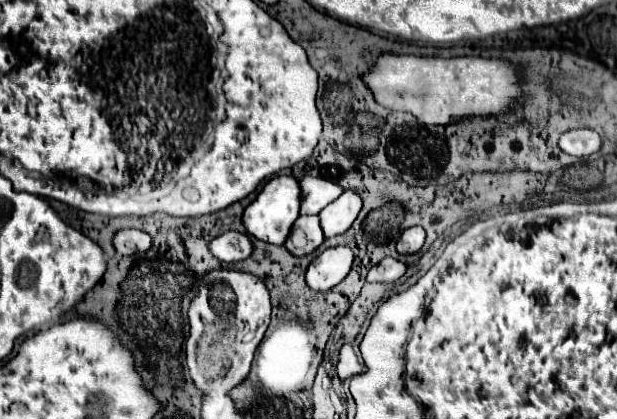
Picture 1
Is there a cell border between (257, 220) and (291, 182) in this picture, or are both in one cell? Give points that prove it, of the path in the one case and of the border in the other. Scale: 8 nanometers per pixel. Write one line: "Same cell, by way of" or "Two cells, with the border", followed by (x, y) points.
Same cell, by way of (262, 222)

